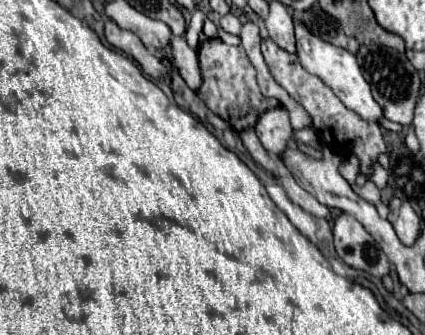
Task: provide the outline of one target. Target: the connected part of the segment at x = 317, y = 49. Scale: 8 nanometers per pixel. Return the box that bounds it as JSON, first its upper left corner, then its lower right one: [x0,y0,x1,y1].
[293,17,383,121]

